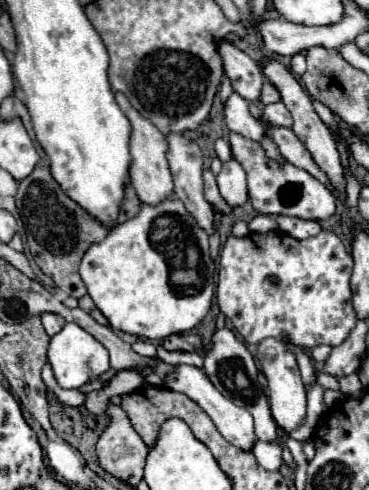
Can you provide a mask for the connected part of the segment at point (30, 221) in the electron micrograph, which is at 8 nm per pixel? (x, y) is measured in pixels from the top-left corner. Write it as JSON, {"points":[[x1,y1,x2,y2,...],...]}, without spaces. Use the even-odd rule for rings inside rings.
{"points":[[38,164,28,178,20,180,16,206,22,214,22,222,26,226,26,236,28,236,28,248,38,268,46,276,50,276,62,292,66,292,72,298,82,298,86,294,86,286,78,274,82,254,86,254,86,250,94,242,102,242,108,230,102,224,98,224,94,218,90,218,86,210,82,210,74,200,70,200,60,190,60,186,50,176,46,164]]}

